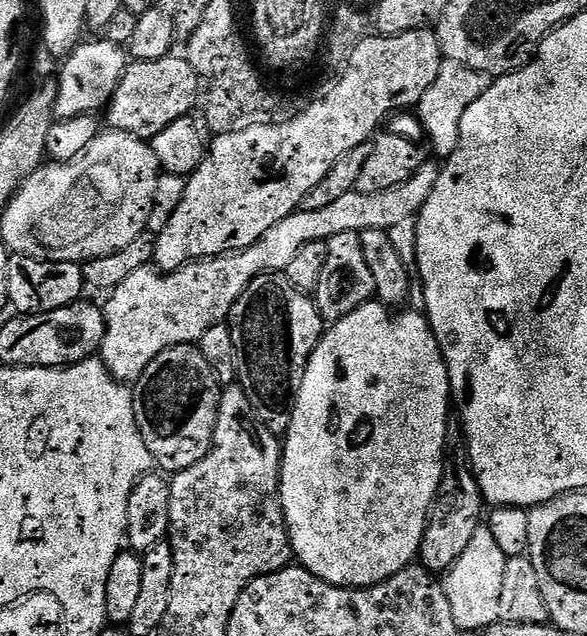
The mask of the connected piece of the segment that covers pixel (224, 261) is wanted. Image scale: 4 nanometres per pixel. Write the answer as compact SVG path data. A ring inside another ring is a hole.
M426 160L417 171L403 184L395 184L395 188L387 188L387 192L375 192L374 194L364 194L356 188L349 194L339 196L339 200L332 201L325 208L318 210L307 210L298 208L291 216L279 220L261 239L255 244L251 244L245 250L234 250L231 254L221 254L218 258L202 258L196 262L186 262L178 270L162 272L152 265L139 268L131 273L117 287L111 290L106 302L103 302L105 311L105 335L101 341L99 357L105 367L113 373L114 378L126 384L132 383L163 352L172 346L187 346L200 343L203 332L215 324L225 322L228 319L231 308L239 296L260 274L270 272L284 272L287 264L295 257L295 252L308 242L328 242L331 236L339 236L339 232L351 232L359 234L367 228L379 228L380 230L390 230L394 224L399 224L402 220L416 218L421 213L423 204L427 204L427 196L431 196L431 188L435 188L435 180L439 180L441 166L436 161Z

